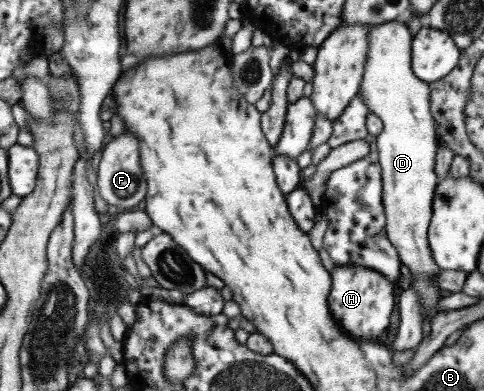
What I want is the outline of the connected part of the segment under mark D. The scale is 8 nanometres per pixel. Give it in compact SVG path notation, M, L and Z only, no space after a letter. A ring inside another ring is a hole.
M396 20L372 25L372 56L368 56L368 72L364 72L364 88L359 88L358 97L363 97L369 109L369 115L376 116L382 124L381 131L375 136L374 144L377 150L377 161L381 166L381 203L385 214L386 238L397 250L402 267L409 270L411 279L407 280L417 294L421 314L430 313L431 322L440 312L433 309L434 305L446 295L433 284L433 278L439 268L432 261L432 253L427 241L432 199L438 182L433 169L438 140L435 121L429 112L429 83L418 80L411 71L411 35L406 25Z

